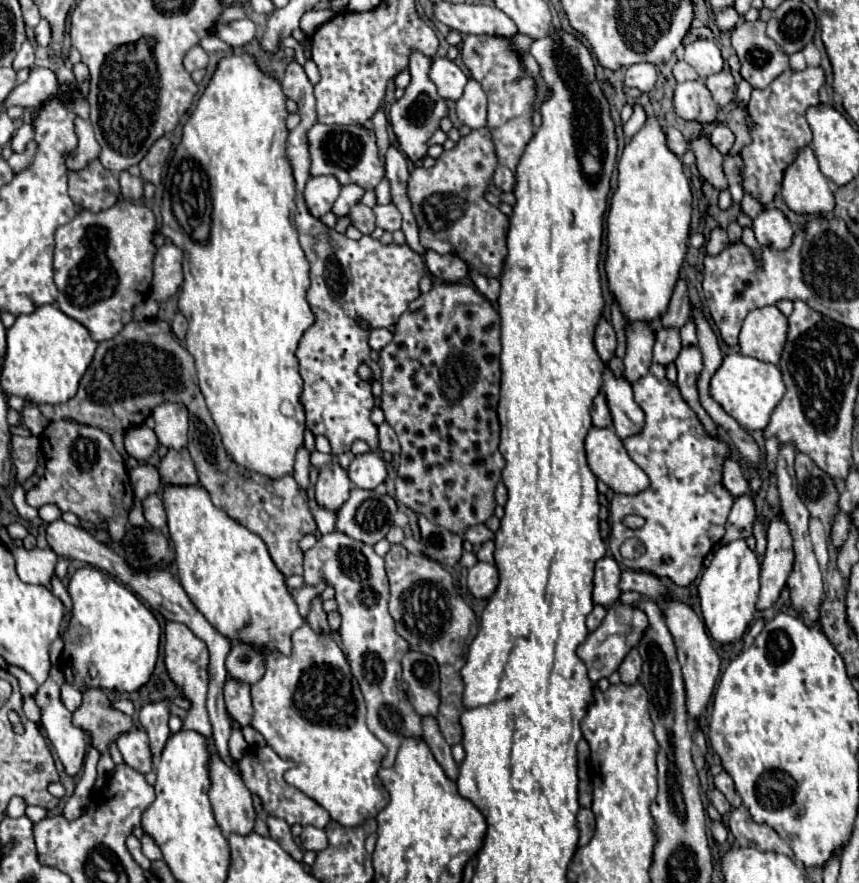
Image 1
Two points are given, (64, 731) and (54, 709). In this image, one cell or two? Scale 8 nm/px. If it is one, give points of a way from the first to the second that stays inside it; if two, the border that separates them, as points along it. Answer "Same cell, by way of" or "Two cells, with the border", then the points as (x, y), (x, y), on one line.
Same cell, by way of (58, 721)

